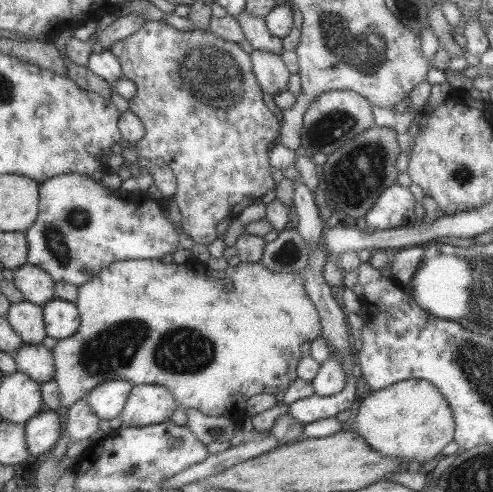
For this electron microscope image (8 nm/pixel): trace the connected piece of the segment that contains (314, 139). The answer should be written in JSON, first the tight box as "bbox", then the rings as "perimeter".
{"bbox":[300,90,375,157],"perimeter":[[[331,90],[320,93],[306,107],[302,115],[300,147],[309,157],[321,153],[325,156],[337,152],[354,136],[375,125],[371,116],[371,105],[367,99],[351,90]]]}

